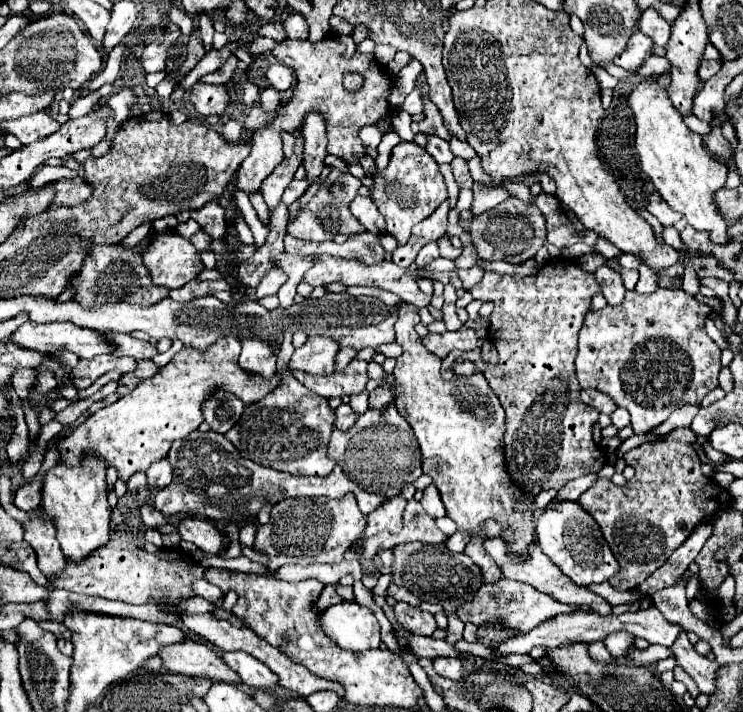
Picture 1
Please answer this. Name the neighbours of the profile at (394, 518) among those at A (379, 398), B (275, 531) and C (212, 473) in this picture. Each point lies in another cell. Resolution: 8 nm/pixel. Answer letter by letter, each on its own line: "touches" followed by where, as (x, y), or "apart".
A: apart
B: touches (365, 525)
C: touches (377, 507)

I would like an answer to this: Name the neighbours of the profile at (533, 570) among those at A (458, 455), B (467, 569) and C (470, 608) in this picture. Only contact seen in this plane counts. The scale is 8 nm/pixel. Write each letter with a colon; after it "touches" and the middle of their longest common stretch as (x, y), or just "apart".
A: touches (511, 554)
B: apart
C: touches (542, 592)

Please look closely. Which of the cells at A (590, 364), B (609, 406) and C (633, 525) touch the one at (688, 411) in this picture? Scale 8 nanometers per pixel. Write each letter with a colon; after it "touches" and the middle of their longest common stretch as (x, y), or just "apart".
A: touches (673, 411)
B: apart
C: touches (675, 429)

